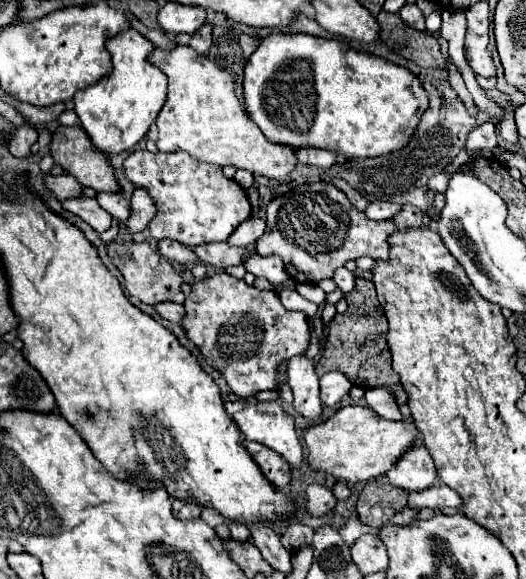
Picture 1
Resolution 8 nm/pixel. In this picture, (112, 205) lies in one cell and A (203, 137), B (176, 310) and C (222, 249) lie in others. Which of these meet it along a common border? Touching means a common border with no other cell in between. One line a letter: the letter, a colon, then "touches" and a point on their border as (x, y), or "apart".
A: apart
B: apart
C: apart

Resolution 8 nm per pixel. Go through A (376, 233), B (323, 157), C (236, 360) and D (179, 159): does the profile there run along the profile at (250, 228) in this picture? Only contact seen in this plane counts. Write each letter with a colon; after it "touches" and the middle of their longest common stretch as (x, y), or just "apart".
A: touches (261, 234)
B: apart
C: apart
D: touches (236, 227)

